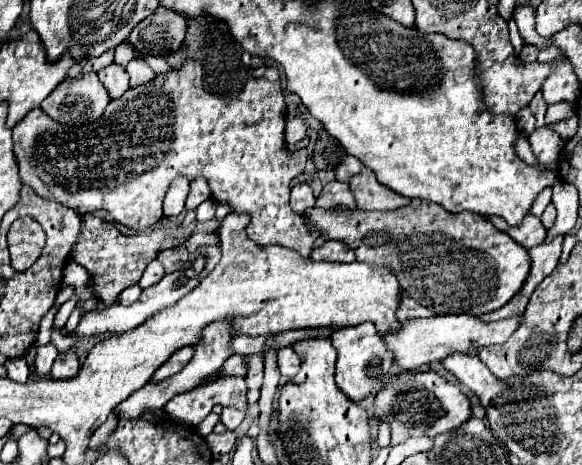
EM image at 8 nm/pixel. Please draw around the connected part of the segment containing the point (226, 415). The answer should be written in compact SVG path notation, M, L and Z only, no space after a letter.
M224 408L222 414L220 414L220 422L228 428L228 430L234 430L240 426L240 422L244 420L246 416L246 410L236 410L236 408Z

